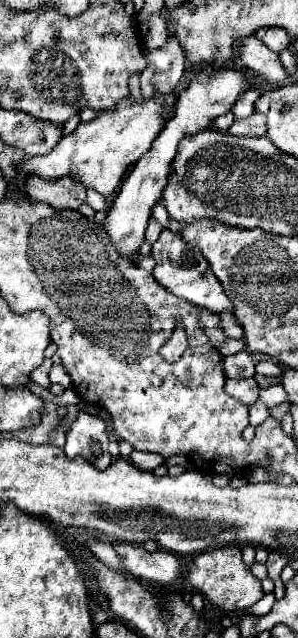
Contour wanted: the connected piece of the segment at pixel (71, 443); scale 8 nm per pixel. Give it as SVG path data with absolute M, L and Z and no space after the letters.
M79 411L77 419L71 425L71 431L67 433L65 443L65 455L69 459L85 457L95 465L99 471L107 469L113 461L111 453L107 451L109 439L105 431L105 421L99 415L89 415Z

